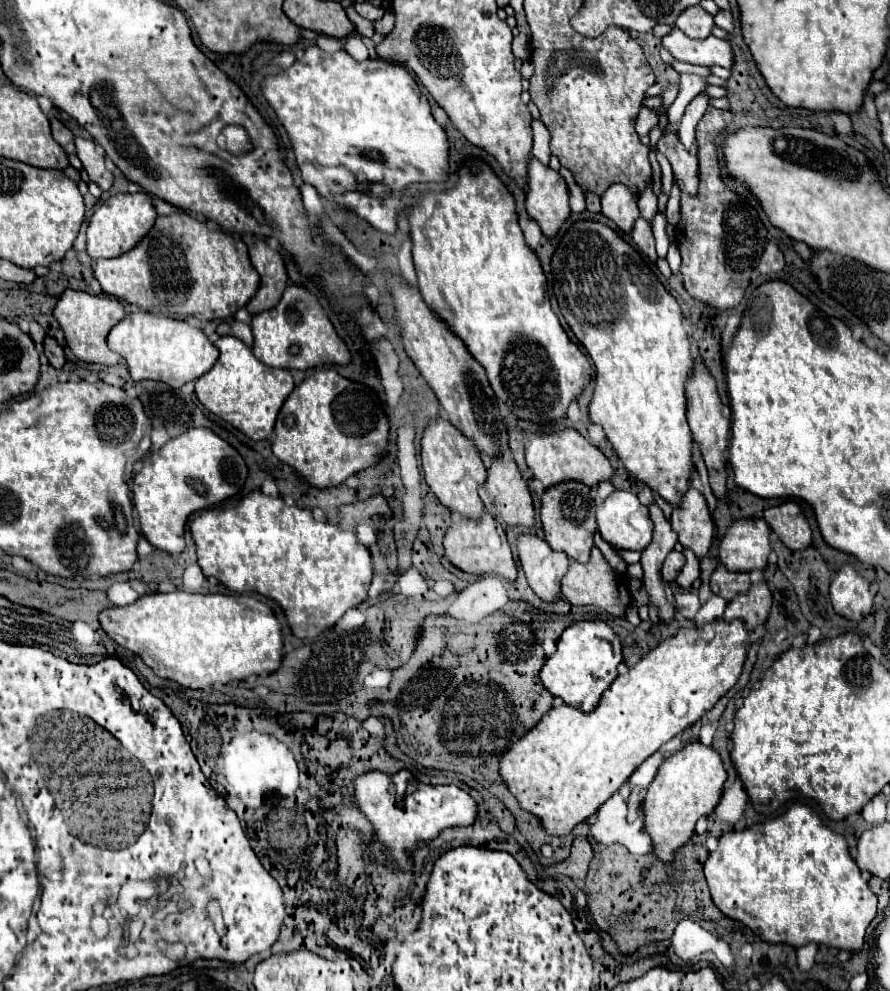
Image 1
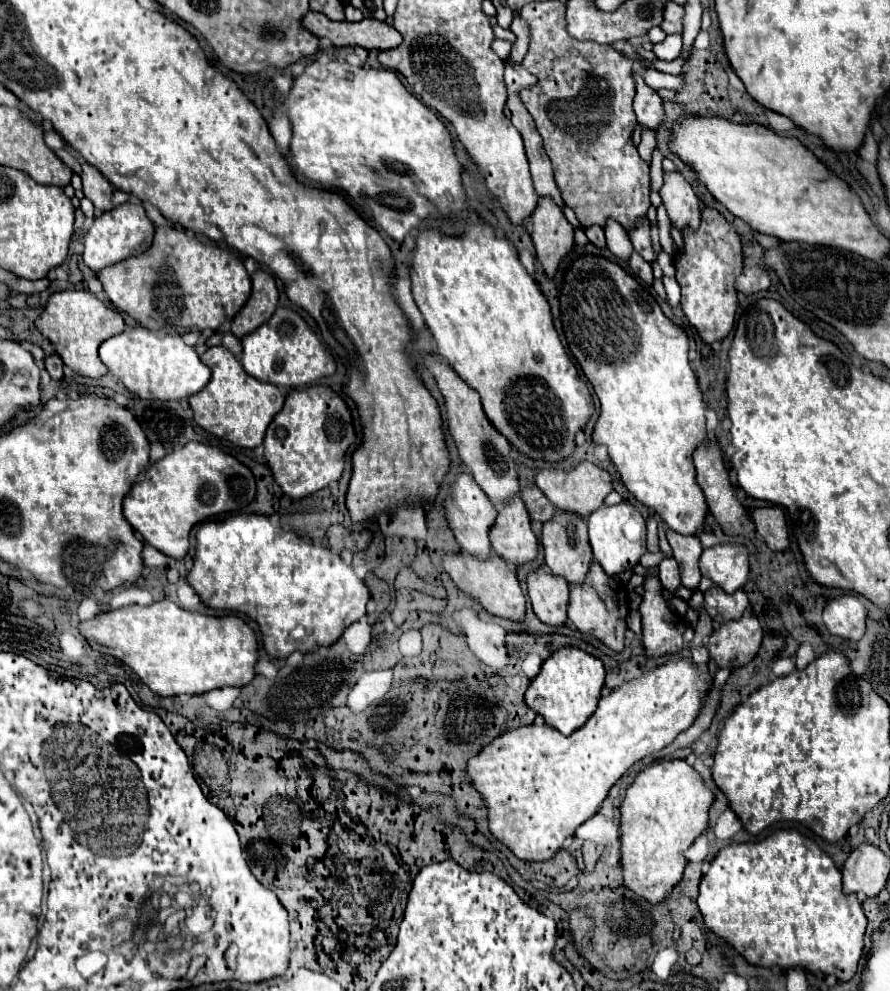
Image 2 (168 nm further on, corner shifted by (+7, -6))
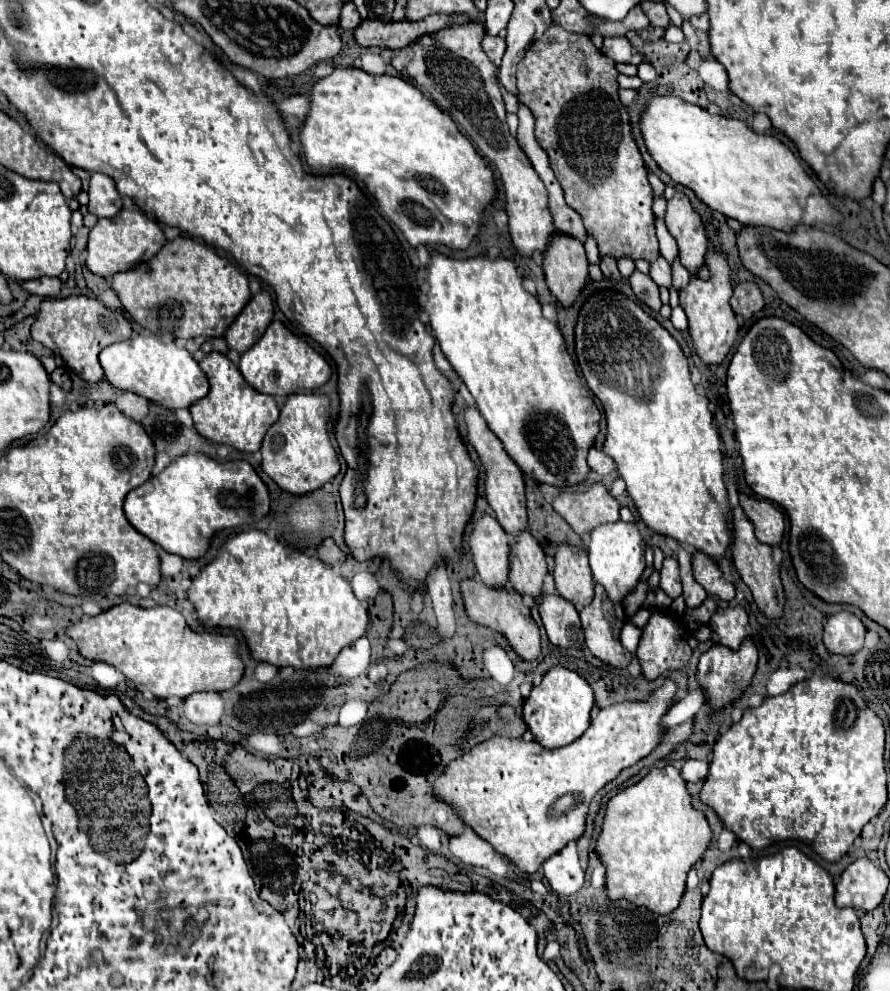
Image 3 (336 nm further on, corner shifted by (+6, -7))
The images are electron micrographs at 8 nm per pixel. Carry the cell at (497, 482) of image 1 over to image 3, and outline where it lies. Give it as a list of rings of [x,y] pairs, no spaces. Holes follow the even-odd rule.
[[[524,528],[520,534],[512,536],[510,544],[510,574],[508,580],[514,590],[518,590],[522,596],[536,598],[542,594],[542,580],[548,572],[546,566],[546,554],[538,540]]]

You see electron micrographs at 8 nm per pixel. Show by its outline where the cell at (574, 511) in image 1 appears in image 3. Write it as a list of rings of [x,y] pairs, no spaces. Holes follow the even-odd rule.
[[[558,544],[554,552],[554,582],[558,594],[572,604],[586,606],[594,596],[594,578],[588,566],[588,552],[580,546]]]

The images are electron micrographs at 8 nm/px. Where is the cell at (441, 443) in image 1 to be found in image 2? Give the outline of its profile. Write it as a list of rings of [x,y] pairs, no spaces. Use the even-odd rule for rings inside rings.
[[[461,473],[457,477],[457,483],[453,485],[453,491],[447,497],[447,501],[445,501],[445,511],[447,511],[449,527],[455,533],[455,539],[461,545],[461,549],[467,551],[467,553],[471,553],[471,555],[477,555],[477,559],[487,559],[491,555],[489,529],[493,527],[493,523],[497,519],[497,507],[475,485],[475,481],[473,481],[471,475]]]

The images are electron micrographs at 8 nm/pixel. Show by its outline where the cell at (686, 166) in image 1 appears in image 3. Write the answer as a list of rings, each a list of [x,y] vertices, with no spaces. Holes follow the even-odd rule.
[[[676,192],[672,200],[668,200],[666,226],[672,238],[678,242],[682,264],[688,268],[690,274],[694,274],[704,264],[708,238],[698,212],[684,192]]]

